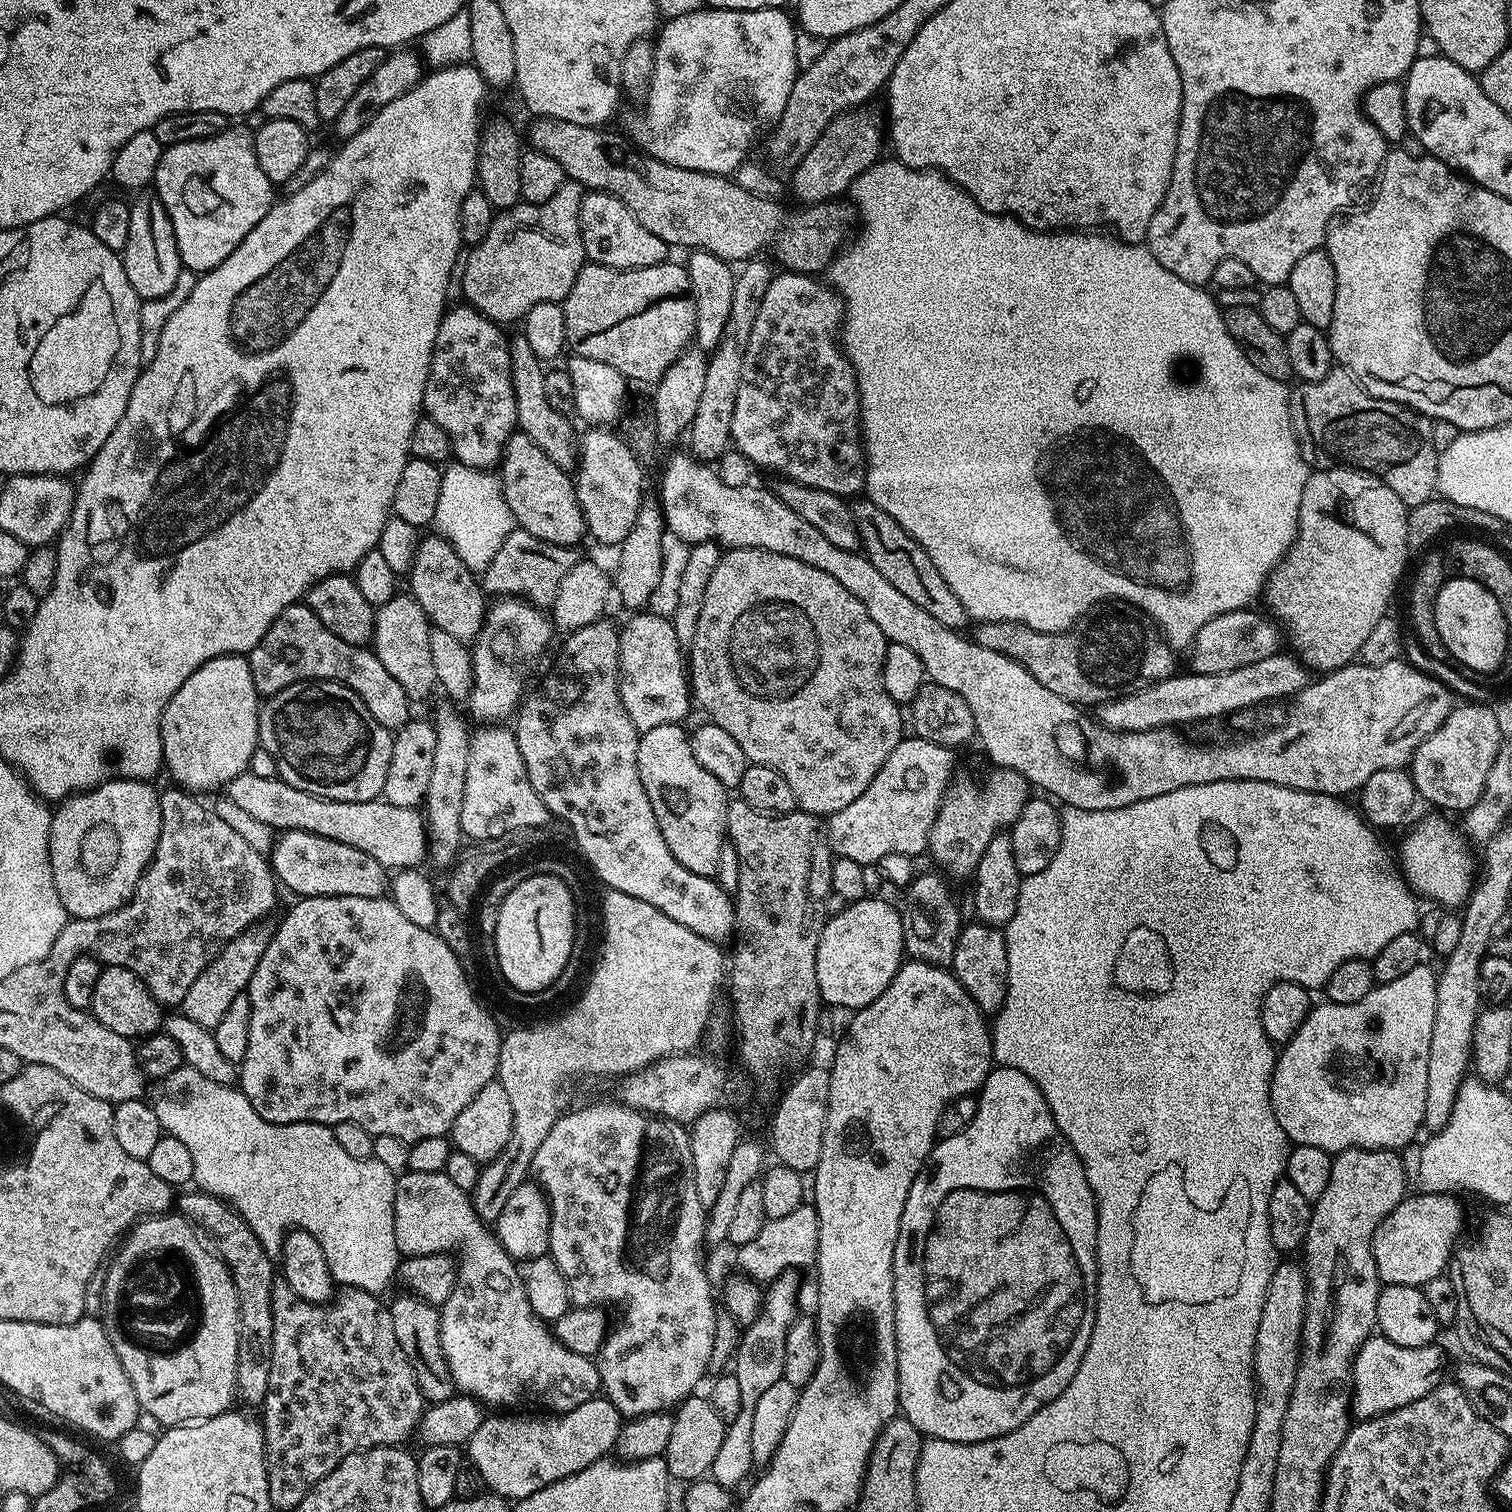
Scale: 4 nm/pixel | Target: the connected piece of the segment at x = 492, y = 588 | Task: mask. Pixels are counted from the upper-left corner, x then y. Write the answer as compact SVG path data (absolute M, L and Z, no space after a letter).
M517 527L502 542L502 550L494 554L494 562L482 573L482 587L485 593L496 598L523 598L537 608L545 609L555 602L558 586L566 577L570 568L578 561L577 549L563 544L551 544L542 538L536 538L526 529Z

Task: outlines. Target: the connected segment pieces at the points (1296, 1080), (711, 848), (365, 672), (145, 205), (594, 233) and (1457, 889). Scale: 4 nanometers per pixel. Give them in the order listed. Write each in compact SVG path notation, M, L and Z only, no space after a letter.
M1427 963L1414 966L1402 978L1394 978L1394 982L1376 984L1358 1002L1334 1004L1317 1003L1308 1017L1298 1026L1298 1030L1289 1038L1288 1043L1279 1049L1276 1065L1272 1071L1272 1109L1278 1118L1278 1126L1288 1135L1293 1145L1318 1146L1318 1150L1326 1150L1330 1154L1344 1152L1347 1148L1387 1148L1403 1150L1417 1139L1416 1135L1424 1128L1426 1114L1426 1065L1430 1063L1430 1034L1434 1034L1434 1010L1436 1009L1436 977L1435 971L1428 969Z
M680 724L654 726L654 730L643 733L638 742L638 774L642 778L642 786L646 790L646 798L650 798L650 806L654 810L654 818L658 818L658 830L662 830L662 838L666 838L666 846L670 846L670 854L699 876L715 877L718 870L718 850L726 843L726 814L728 813L729 793L707 770L698 766L698 758L692 753L692 741L687 731L683 732Z
M297 602L278 614L278 618L266 630L262 642L254 646L246 656L250 666L250 674L254 678L254 686L261 697L267 698L278 694L286 686L301 684L304 680L334 680L337 684L344 684L374 714L374 718L382 727L389 730L399 730L408 723L410 701L406 690L394 678L390 678L390 670L378 662L374 654L364 646L357 646L350 642L342 642L338 634L326 630L308 608L307 603Z
M140 194L130 204L130 238L126 242L122 259L126 278L130 278L130 286L134 286L141 301L162 298L162 294L170 294L174 284L178 282L178 274L182 270L178 242L174 238L174 226L170 222L168 212L162 206L159 196Z
M585 191L584 201L580 203L580 225L584 255L591 263L607 268L645 268L669 259L670 245L662 242L658 234L650 234L626 205L609 192Z
M1432 814L1420 820L1412 828L1412 833L1404 840L1400 848L1400 864L1404 867L1403 879L1417 897L1425 896L1428 900L1437 900L1440 904L1465 903L1474 884L1472 876L1472 856L1464 849L1466 840L1443 820L1440 814Z

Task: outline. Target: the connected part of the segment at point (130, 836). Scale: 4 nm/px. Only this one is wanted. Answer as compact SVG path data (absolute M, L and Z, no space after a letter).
M109 778L91 790L81 790L69 796L53 811L48 853L54 886L69 917L97 920L102 914L110 914L131 900L142 874L152 863L160 837L160 792L152 789L152 786L142 780Z

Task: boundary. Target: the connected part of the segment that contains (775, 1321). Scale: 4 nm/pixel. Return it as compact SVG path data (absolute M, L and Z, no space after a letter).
M785 1274L774 1282L774 1288L769 1294L765 1293L761 1301L761 1310L752 1325L742 1333L737 1343L737 1349L732 1360L732 1375L738 1380L741 1391L742 1409L738 1417L730 1420L725 1427L721 1448L712 1463L711 1479L718 1482L723 1488L732 1490L748 1474L753 1471L753 1450L751 1449L751 1427L754 1426L754 1409L758 1398L767 1387L783 1379L785 1362L785 1338L789 1327L795 1320L795 1296L798 1284L795 1275Z

